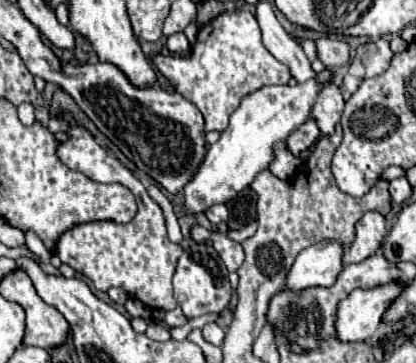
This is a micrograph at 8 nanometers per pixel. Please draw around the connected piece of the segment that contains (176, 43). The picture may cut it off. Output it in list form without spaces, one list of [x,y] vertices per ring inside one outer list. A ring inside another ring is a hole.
[[[180,33],[180,35],[170,35],[168,41],[166,41],[166,47],[168,47],[170,53],[180,53],[180,55],[184,55],[184,53],[190,51],[190,45],[188,45],[184,33]]]

